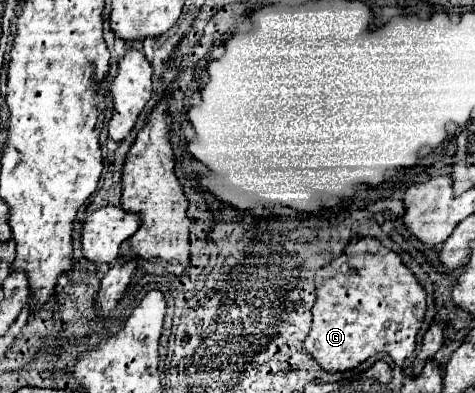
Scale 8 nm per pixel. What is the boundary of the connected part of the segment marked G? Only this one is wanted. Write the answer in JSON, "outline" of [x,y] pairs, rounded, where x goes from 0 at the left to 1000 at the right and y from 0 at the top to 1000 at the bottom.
{"outline":[[[752,606],[747,616],[735,616],[714,656],[667,687],[663,728],[667,763],[655,784],[655,845],[638,870],[638,891],[667,916],[684,947],[743,941],[798,896],[819,901],[827,921],[844,931],[869,901],[874,855],[895,799],[895,738],[832,641],[815,636],[785,606]]]}

